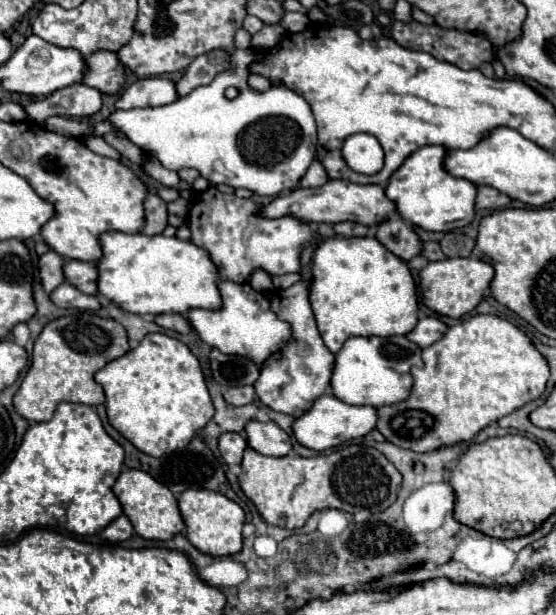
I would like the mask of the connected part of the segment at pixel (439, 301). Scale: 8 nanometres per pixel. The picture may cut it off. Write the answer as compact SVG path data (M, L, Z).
M447 258L439 262L429 262L419 272L425 304L437 314L443 314L449 318L463 318L471 314L477 308L477 304L483 300L485 290L489 290L493 276L495 276L493 266L477 258Z

